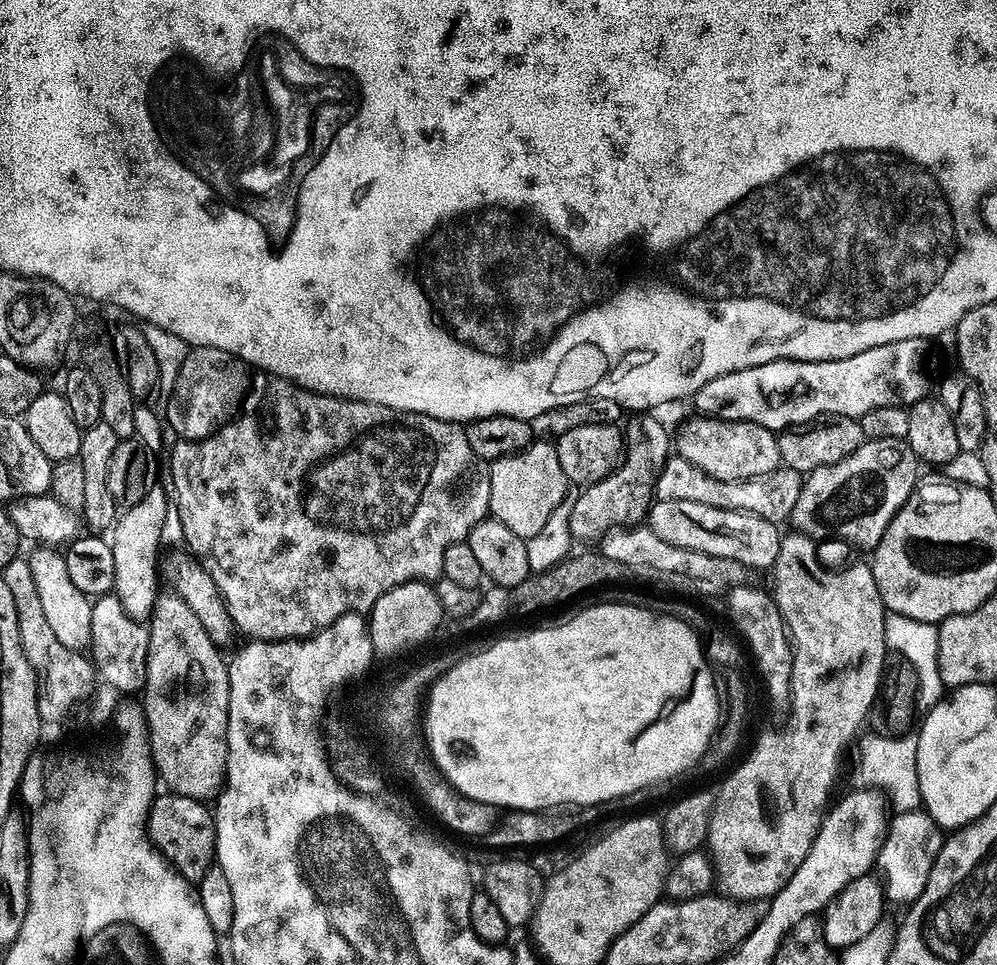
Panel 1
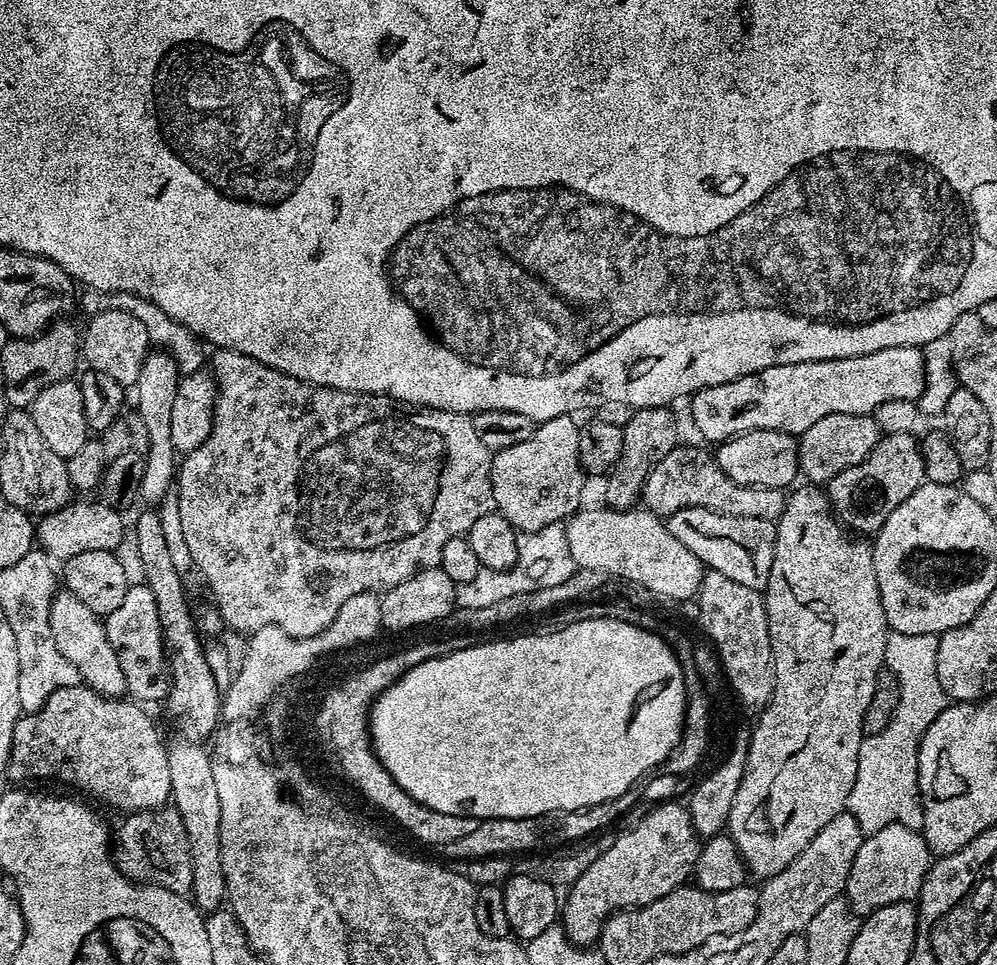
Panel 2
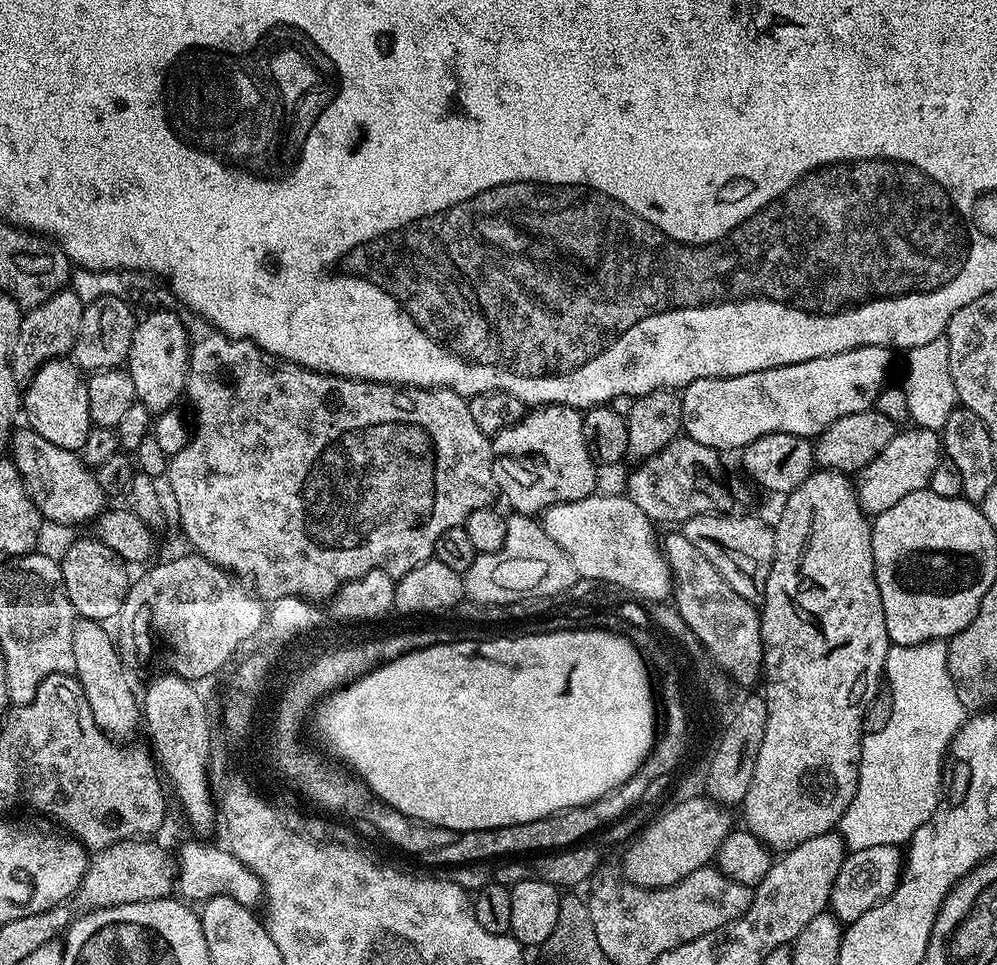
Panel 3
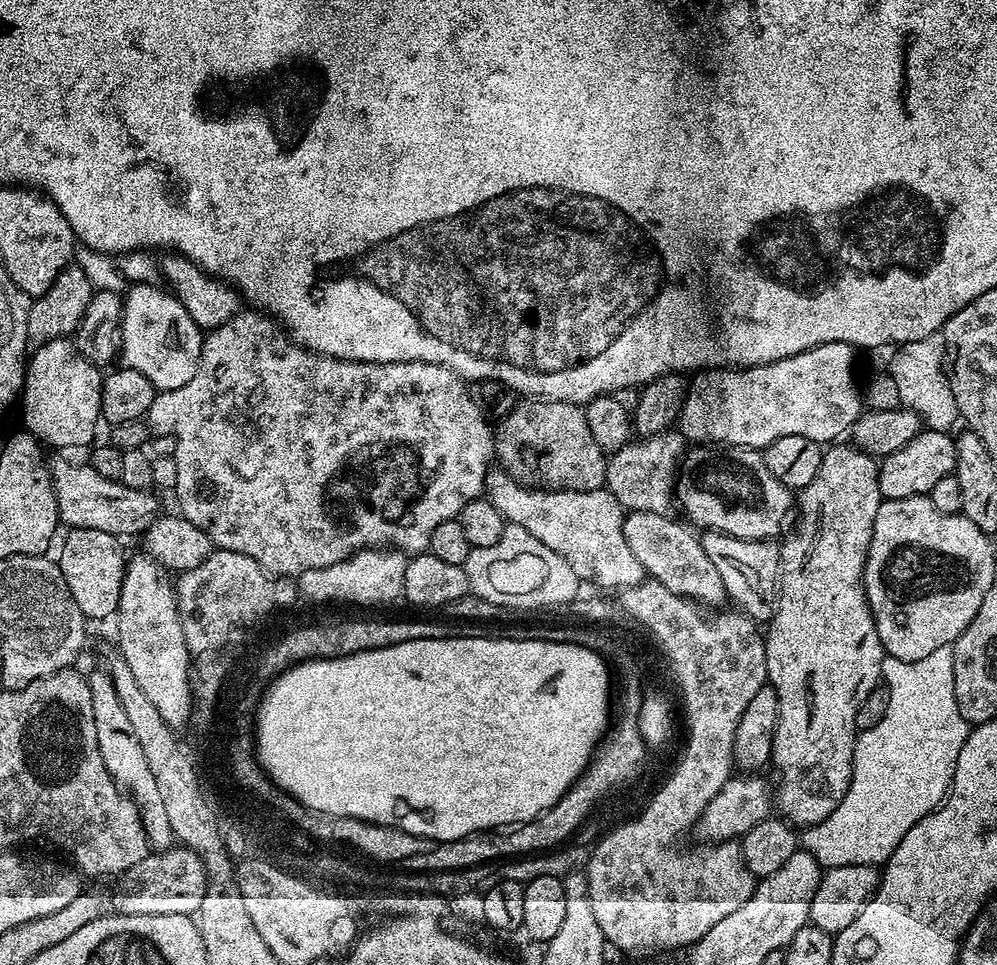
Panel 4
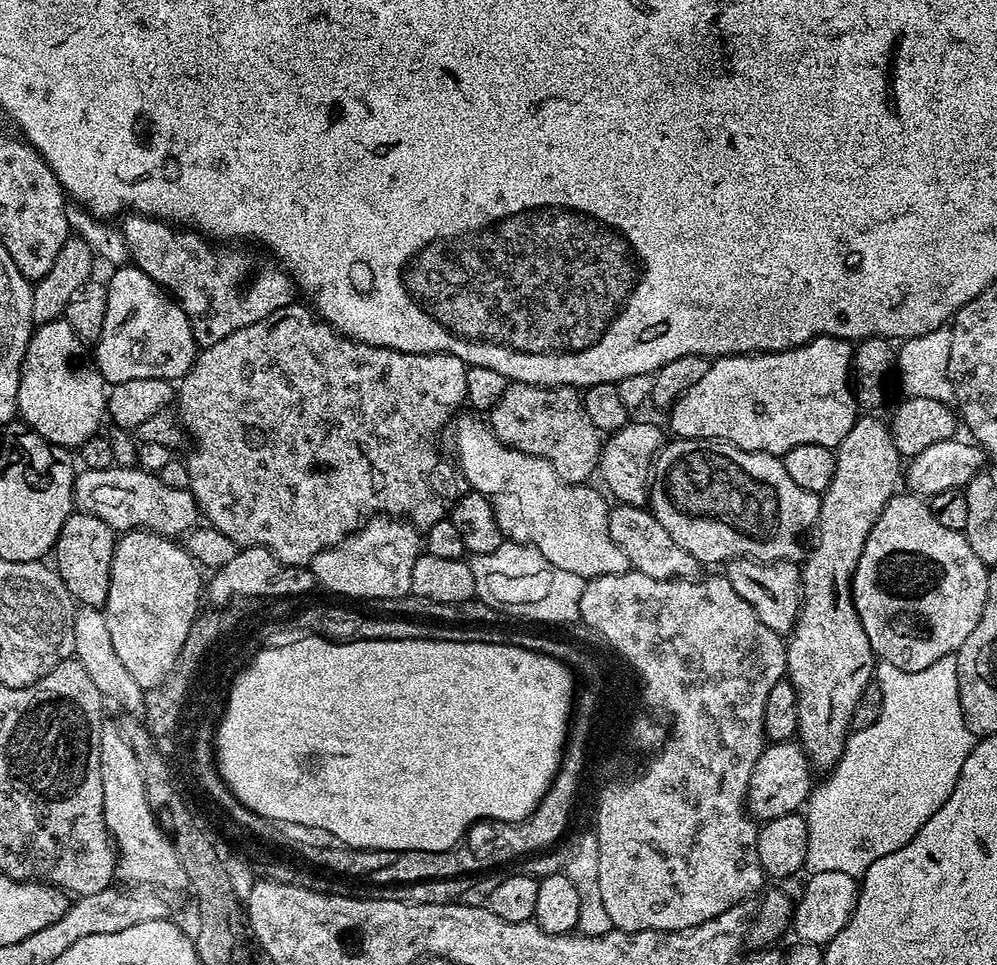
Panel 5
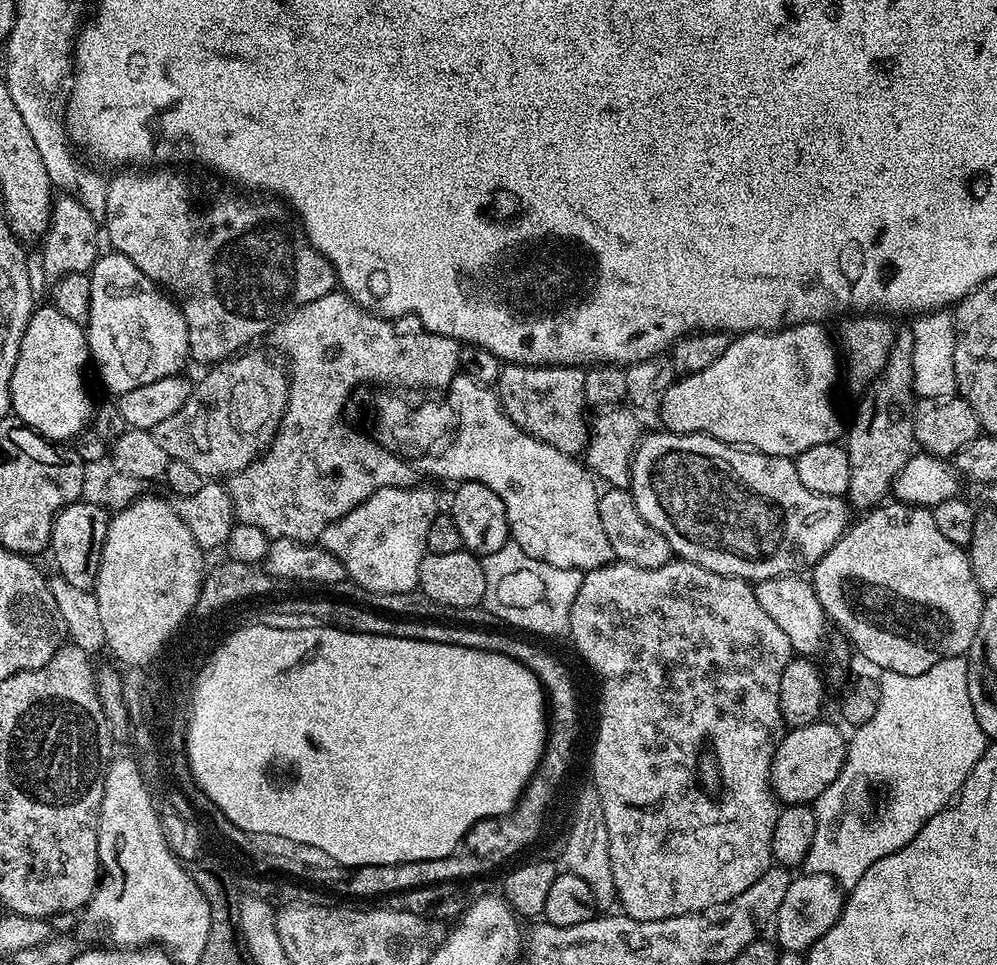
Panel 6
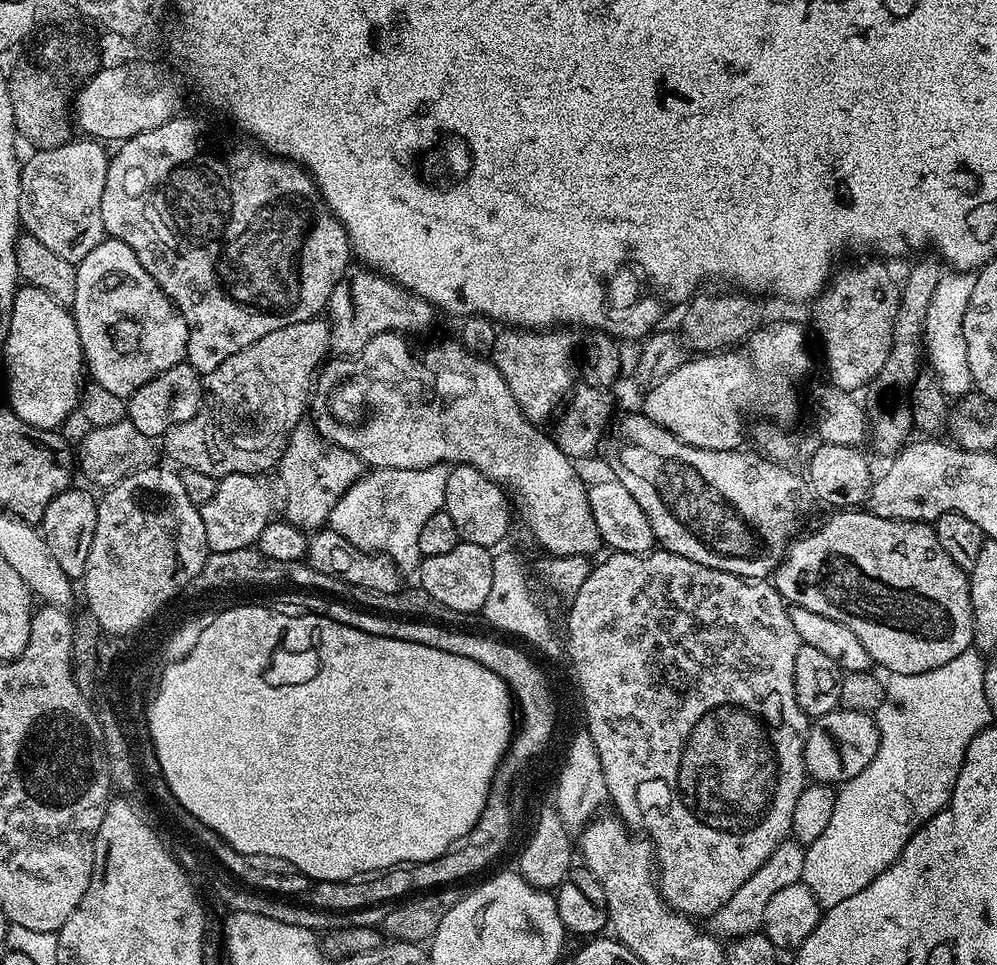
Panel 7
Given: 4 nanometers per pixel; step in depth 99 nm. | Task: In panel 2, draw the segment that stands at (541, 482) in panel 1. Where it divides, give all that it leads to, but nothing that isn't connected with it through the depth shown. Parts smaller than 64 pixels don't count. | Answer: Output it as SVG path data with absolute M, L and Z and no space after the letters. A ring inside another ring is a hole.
M565 414L537 423L534 434L530 434L526 442L518 442L516 446L510 446L492 457L492 489L496 511L515 526L517 533L537 532L542 530L542 526L567 521L568 517L573 516L581 507L580 499L584 496L586 473L578 454L581 425L572 420L575 419Z

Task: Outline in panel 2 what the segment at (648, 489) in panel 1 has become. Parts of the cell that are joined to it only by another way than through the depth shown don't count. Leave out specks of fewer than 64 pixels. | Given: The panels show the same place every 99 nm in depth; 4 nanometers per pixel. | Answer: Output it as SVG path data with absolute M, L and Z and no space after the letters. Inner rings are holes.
M667 407L638 408L633 411L630 422L626 422L622 438L622 454L605 479L608 481L604 484L603 503L607 507L637 507L650 470L654 470L654 466L658 466L658 462L662 462L662 458L666 458L666 454L670 454L670 450L677 447L676 420L668 411Z

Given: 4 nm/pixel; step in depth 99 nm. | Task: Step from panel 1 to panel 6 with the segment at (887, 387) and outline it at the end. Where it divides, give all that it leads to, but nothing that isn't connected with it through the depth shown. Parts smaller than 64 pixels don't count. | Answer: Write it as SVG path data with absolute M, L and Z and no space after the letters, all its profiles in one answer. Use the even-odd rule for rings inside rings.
M823 323L793 324L775 332L746 332L737 335L728 349L706 370L673 379L658 401L665 429L688 436L698 432L727 444L735 444L768 456L794 458L810 446L835 444L841 439L840 416L832 405L832 387L838 376L838 348Z

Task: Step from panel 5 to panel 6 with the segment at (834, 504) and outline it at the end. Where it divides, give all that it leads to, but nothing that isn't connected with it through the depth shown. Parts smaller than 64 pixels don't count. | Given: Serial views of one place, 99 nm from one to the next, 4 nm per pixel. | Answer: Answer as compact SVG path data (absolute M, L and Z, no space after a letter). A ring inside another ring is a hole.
M900 330L894 338L886 366L861 395L864 397L856 408L856 417L846 428L846 447L852 467L846 500L853 509L877 507L893 491L896 476L914 455L917 397L912 391L913 386L914 334L910 330Z

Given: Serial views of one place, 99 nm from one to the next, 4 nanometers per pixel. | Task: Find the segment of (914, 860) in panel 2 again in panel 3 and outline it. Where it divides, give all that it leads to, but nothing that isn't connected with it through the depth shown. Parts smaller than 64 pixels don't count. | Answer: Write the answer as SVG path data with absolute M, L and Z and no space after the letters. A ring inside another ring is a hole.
M895 844L890 846L870 846L870 850L848 852L838 870L838 874L834 878L834 886L830 890L830 898L828 899L828 908L832 915L840 921L841 925L852 924L858 918L862 918L862 914L866 914L866 910L870 910L876 904L881 904L900 885L900 874L903 870L904 856L901 849Z

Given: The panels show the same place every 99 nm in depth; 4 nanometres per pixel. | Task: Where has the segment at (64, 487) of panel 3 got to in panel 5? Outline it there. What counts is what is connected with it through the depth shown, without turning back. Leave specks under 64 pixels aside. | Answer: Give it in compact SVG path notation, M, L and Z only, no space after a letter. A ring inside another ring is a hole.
M113 466L106 470L84 468L76 477L72 498L79 511L102 518L102 522L117 534L147 530L174 538L191 532L202 520L202 513L188 488L174 490L174 486L166 486L157 473L146 472L139 466Z

